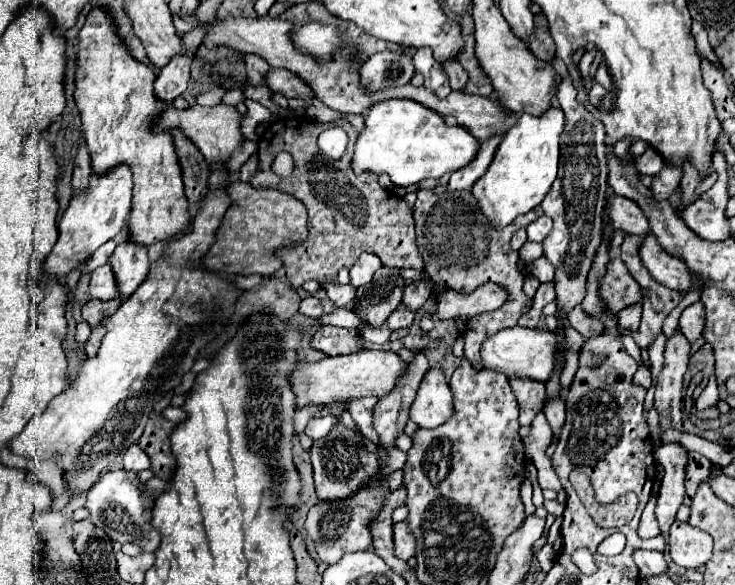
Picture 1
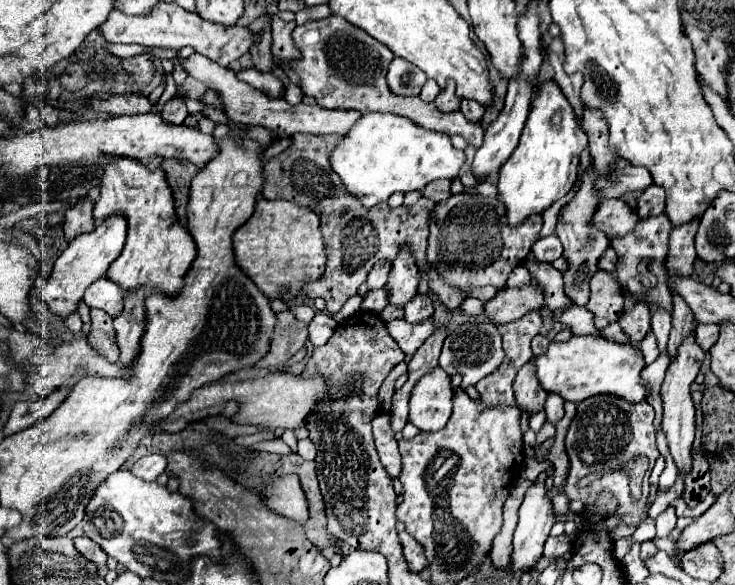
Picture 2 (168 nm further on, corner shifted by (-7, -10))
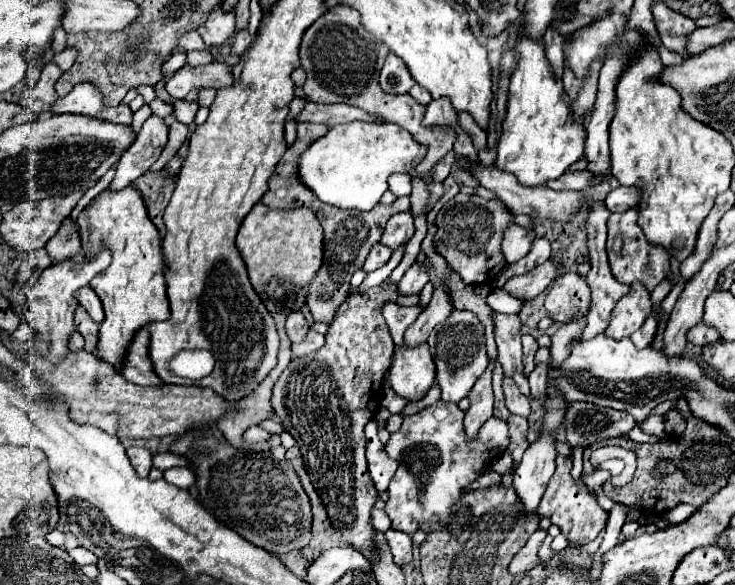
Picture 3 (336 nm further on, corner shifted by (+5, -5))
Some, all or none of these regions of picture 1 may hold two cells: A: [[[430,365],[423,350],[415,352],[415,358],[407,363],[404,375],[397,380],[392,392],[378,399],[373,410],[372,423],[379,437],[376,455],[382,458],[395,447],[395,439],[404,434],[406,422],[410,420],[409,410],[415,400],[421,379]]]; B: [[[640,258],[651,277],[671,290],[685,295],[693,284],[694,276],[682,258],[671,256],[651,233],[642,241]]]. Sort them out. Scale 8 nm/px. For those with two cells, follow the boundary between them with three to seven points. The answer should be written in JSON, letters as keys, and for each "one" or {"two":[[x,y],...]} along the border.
{"A":"one","B":"one"}

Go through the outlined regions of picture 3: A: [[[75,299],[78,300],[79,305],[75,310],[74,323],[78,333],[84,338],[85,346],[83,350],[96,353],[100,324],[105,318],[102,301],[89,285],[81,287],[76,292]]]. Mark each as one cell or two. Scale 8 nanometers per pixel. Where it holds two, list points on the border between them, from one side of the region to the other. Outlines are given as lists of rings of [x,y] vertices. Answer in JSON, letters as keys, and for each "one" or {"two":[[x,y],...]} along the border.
{"A":{"two":[[79,303],[87,314],[99,324]]}}

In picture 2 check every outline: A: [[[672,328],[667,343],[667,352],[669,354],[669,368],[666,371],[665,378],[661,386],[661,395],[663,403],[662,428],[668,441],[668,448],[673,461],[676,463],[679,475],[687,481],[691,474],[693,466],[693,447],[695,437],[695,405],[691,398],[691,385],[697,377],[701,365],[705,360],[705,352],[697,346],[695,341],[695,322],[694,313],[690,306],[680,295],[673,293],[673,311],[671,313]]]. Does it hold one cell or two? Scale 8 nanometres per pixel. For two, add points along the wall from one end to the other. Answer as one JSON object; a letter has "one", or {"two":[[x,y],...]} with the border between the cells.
{"A":{"two":[[692,332],[678,347],[675,358],[671,361]]}}

